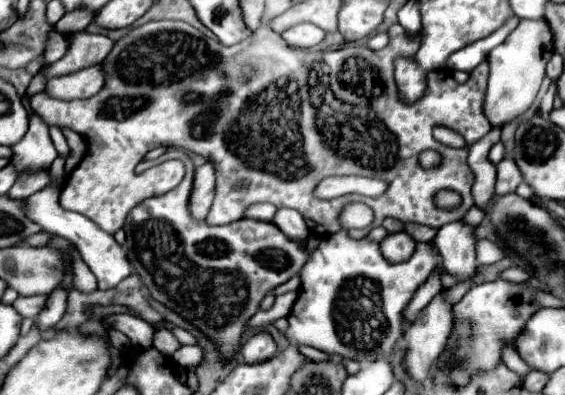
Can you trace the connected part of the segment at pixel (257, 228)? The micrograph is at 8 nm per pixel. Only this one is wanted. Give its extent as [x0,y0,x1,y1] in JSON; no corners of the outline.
[124,147,310,361]

